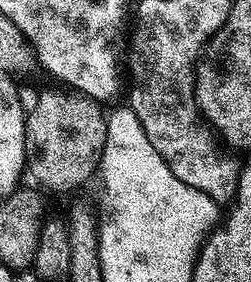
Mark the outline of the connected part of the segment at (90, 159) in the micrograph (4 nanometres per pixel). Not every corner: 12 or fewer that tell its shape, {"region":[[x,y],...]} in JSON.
{"region":[[37,92],[25,119],[26,169],[68,193],[97,172],[101,102]]}

